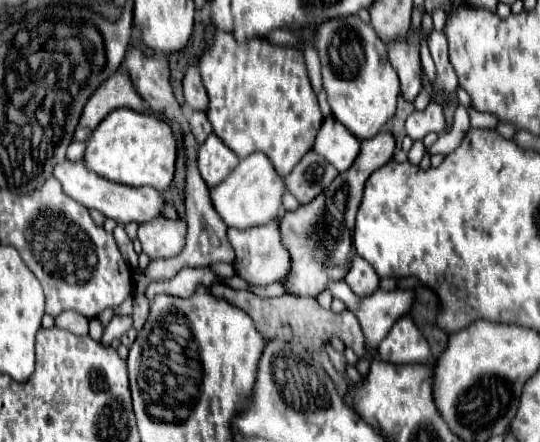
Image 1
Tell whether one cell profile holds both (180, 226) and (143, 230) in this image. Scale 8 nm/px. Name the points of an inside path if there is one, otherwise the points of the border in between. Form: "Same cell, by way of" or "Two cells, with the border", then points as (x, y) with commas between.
Same cell, by way of (162, 236)

